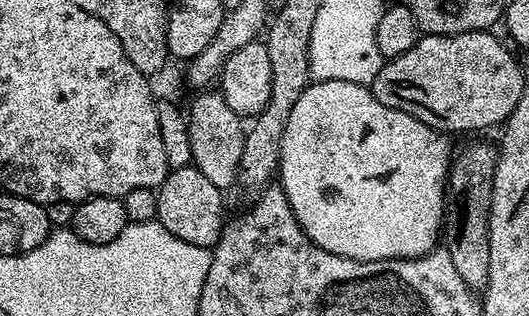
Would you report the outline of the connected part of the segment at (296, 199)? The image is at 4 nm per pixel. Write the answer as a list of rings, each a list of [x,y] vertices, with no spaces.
[[[342,79],[333,81],[312,81],[298,95],[298,103],[294,103],[294,111],[290,111],[290,119],[286,119],[286,131],[280,144],[280,168],[278,184],[288,196],[290,207],[306,235],[314,244],[329,249],[334,255],[342,255],[351,261],[389,261],[399,257],[427,257],[437,248],[438,238],[444,223],[444,186],[448,179],[448,167],[454,156],[454,149],[448,146],[449,138],[438,129],[432,129],[426,123],[414,119],[414,115],[406,115],[406,111],[398,111],[394,107],[386,107],[386,103],[378,103],[374,99],[371,88],[358,83],[346,83]]]

